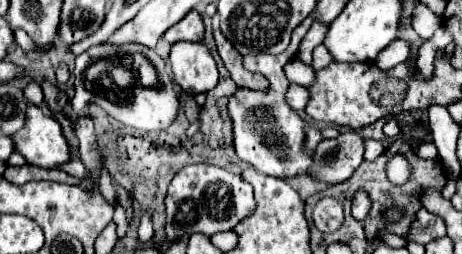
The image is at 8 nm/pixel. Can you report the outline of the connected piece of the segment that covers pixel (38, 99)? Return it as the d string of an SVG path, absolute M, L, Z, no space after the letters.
M30 82L30 84L24 88L24 94L26 94L26 100L28 100L28 102L32 102L32 104L36 104L36 106L42 106L44 96L42 96L42 88L40 88L40 84Z

